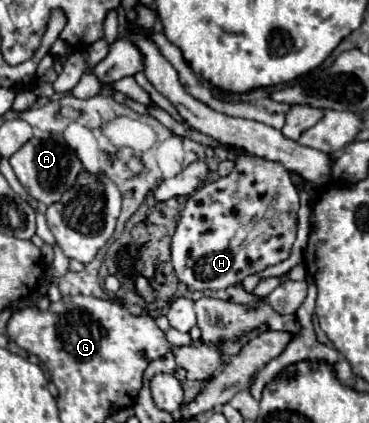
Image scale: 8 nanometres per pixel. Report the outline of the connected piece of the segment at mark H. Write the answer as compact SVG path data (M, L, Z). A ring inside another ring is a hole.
M238 155L236 167L228 177L198 187L178 221L172 237L172 265L178 279L198 291L204 289L226 289L244 281L244 277L258 273L270 265L284 261L290 255L290 247L296 239L296 213L298 213L298 191L290 181L288 171L274 161L264 161L254 155Z

